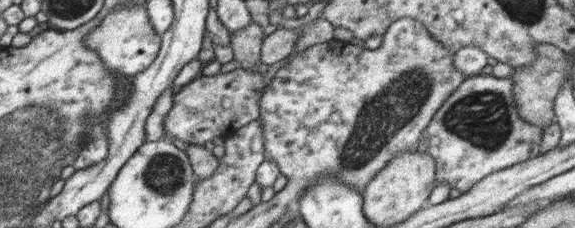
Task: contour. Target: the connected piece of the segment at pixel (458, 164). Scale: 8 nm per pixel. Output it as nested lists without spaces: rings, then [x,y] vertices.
[[[477,74],[462,81],[445,103],[435,112],[420,137],[418,150],[428,153],[436,164],[436,183],[448,183],[450,189],[469,191],[484,177],[505,170],[540,155],[543,129],[520,118],[514,100],[514,81],[490,74]]]

